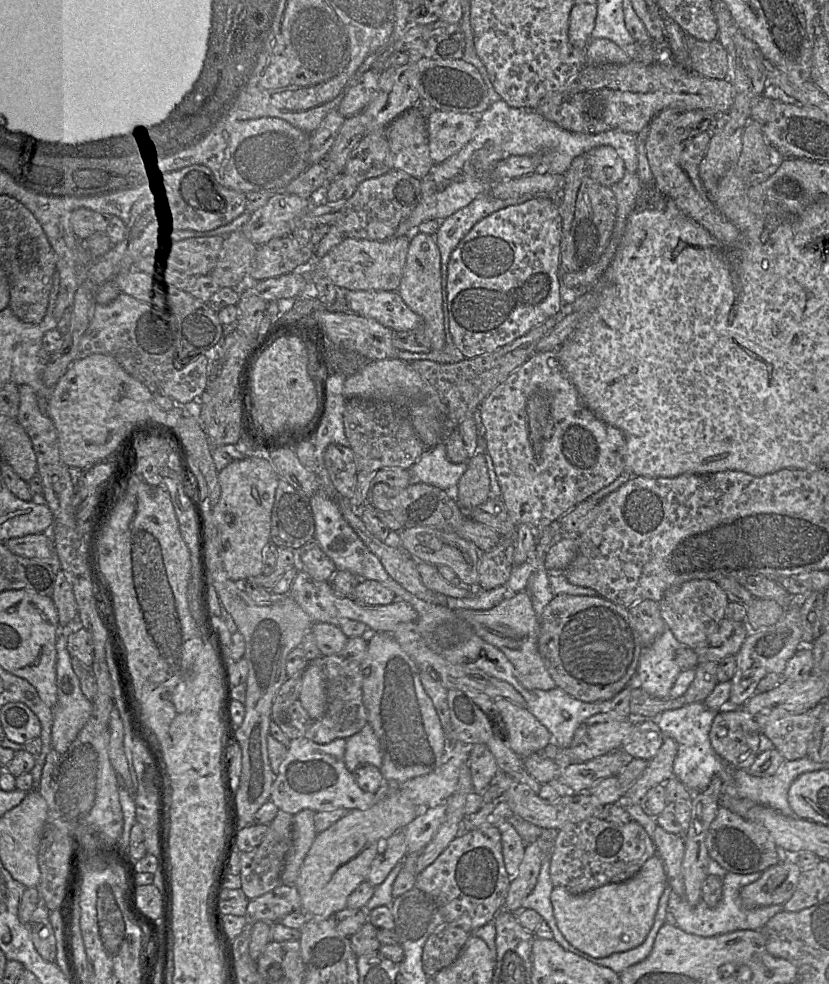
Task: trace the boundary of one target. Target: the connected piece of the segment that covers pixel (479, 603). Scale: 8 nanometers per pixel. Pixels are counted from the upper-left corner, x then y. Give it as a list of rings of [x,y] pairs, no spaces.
[[[506,584],[488,591],[480,590],[478,588],[471,588],[471,591],[472,595],[470,597],[460,599],[441,597],[437,603],[439,605],[445,605],[453,611],[464,609],[484,611],[497,606],[508,592]]]

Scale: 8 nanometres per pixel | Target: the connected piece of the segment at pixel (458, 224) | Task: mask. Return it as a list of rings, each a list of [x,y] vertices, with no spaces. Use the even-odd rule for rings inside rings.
[[[486,191],[484,194],[477,196],[464,208],[440,221],[435,241],[440,252],[441,291],[446,291],[447,265],[451,253],[472,227],[497,210],[523,203],[532,198],[534,196],[523,195],[501,200],[493,198]]]

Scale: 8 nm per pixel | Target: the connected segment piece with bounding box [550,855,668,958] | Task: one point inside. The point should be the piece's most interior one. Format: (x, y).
(616, 917)

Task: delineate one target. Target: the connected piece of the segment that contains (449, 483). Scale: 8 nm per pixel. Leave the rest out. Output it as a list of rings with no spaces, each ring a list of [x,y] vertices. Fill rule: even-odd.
[[[439,442],[409,469],[412,481],[453,491],[467,469],[467,462],[452,463],[447,459],[445,442]]]

